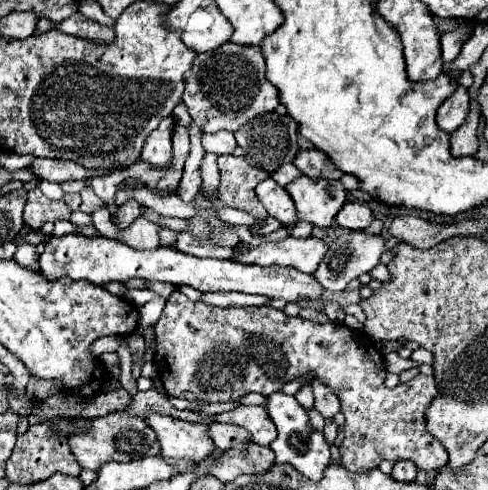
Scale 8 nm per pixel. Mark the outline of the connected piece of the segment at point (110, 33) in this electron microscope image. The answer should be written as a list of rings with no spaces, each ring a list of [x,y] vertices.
[[[82,13],[72,15],[70,19],[64,19],[58,25],[58,29],[62,33],[76,35],[76,37],[84,37],[84,39],[92,39],[92,41],[98,41],[98,43],[108,43],[108,41],[114,39],[114,29],[112,27],[104,27],[104,25],[88,19]]]

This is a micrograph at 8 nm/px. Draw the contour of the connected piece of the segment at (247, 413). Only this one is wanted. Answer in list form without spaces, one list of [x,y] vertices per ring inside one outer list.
[[[240,405],[228,413],[220,413],[214,417],[214,421],[222,423],[234,423],[244,427],[250,433],[250,441],[258,445],[270,445],[276,439],[276,427],[268,417],[266,407],[248,407]]]

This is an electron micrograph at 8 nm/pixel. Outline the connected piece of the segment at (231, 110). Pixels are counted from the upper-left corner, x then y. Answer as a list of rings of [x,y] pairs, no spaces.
[[[224,43],[212,53],[196,55],[192,75],[186,77],[186,91],[182,99],[190,117],[204,129],[204,133],[216,133],[220,129],[236,131],[256,115],[274,111],[280,103],[280,93],[266,79],[260,47]]]

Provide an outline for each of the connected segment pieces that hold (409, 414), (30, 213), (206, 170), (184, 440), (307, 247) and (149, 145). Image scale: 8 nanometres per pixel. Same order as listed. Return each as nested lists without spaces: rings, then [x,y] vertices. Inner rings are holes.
[[[180,291],[166,301],[154,331],[156,365],[164,389],[172,397],[216,403],[238,401],[250,391],[272,395],[280,391],[284,383],[306,371],[314,371],[316,379],[332,387],[340,397],[342,413],[346,415],[340,447],[340,461],[346,469],[370,471],[384,459],[408,459],[424,471],[438,471],[448,463],[448,453],[442,443],[436,441],[424,425],[424,411],[438,393],[434,377],[420,373],[412,380],[388,389],[384,385],[384,359],[380,357],[376,343],[362,331],[350,331],[346,325],[336,323],[320,325],[302,317],[288,317],[284,311],[268,305],[254,309],[212,307],[202,301],[190,301]],[[218,355],[230,359],[236,367],[236,375],[230,381],[224,379],[214,385],[214,363],[218,361]]]
[[[38,187],[28,191],[28,201],[24,205],[24,223],[34,231],[40,229],[44,223],[56,223],[58,219],[70,219],[72,209],[66,203],[48,199]]]
[[[206,153],[199,168],[203,182],[201,188],[204,189],[210,197],[216,197],[216,189],[220,181],[217,158],[218,156],[216,154]]]
[[[144,413],[142,419],[156,433],[160,455],[164,459],[188,459],[200,461],[214,451],[214,443],[208,437],[206,425],[188,423],[160,413]]]
[[[288,235],[282,241],[268,241],[258,247],[238,245],[232,261],[252,263],[262,267],[294,267],[302,273],[314,273],[326,253],[326,245],[318,237],[296,239]]]
[[[172,117],[160,121],[160,125],[146,137],[142,147],[142,161],[154,167],[166,167],[172,161],[172,147],[170,147],[170,133],[172,133]]]

